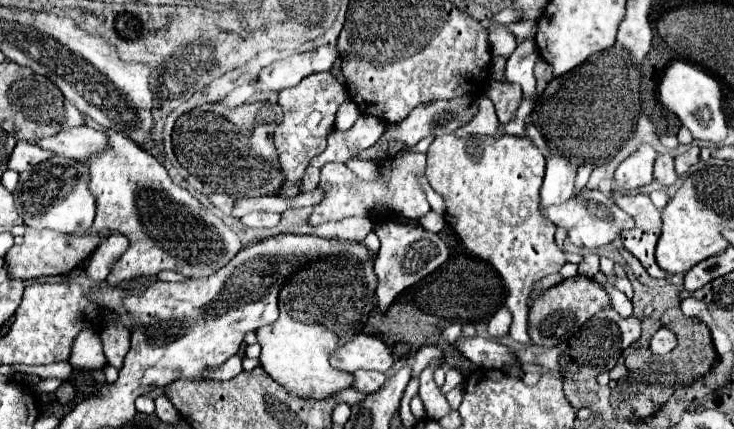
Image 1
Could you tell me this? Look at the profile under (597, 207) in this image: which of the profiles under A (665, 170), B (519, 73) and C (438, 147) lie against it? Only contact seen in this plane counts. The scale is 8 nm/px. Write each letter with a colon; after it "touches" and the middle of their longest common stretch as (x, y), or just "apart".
A: apart
B: apart
C: touches (547, 217)

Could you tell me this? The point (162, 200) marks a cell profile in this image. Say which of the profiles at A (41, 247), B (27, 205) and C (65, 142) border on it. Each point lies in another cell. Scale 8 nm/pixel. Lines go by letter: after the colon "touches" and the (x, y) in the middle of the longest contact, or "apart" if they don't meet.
A: touches (97, 232)
B: touches (92, 193)
C: touches (103, 150)

